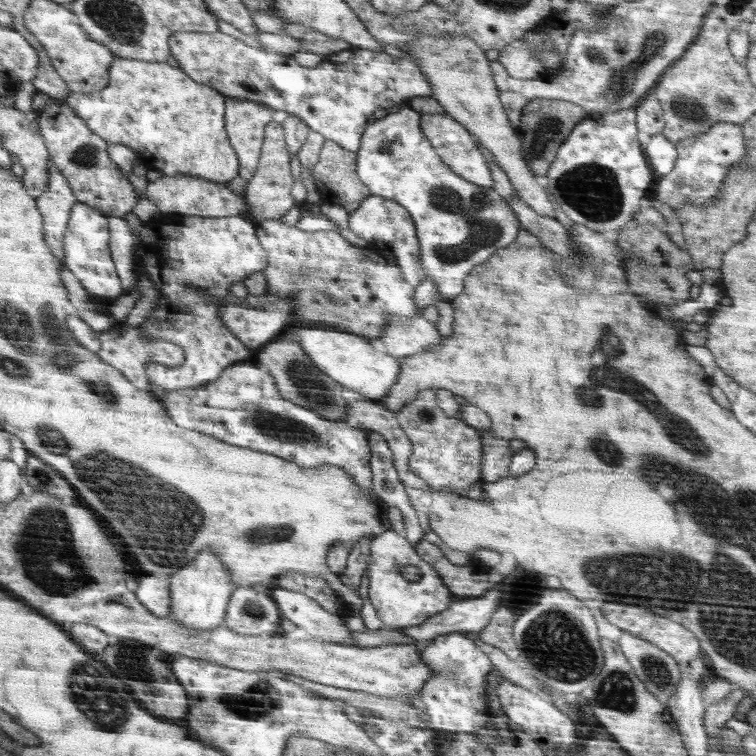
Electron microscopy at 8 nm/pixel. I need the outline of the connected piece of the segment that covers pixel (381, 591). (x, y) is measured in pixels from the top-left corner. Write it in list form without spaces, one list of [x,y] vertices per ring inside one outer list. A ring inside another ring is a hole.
[[[386,531],[371,539],[370,558],[367,564],[368,600],[374,606],[384,628],[404,628],[420,626],[430,616],[449,608],[457,600],[446,586],[435,566],[420,558],[417,551],[406,540],[394,531]],[[402,565],[416,565],[419,577],[412,581],[399,573]]]

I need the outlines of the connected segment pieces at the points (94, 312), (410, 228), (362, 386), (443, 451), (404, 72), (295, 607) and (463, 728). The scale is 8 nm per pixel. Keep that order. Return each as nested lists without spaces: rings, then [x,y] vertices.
[[[66,264],[62,267],[62,279],[70,289],[71,302],[76,306],[80,316],[92,328],[101,334],[118,324],[110,311],[110,304],[114,302],[114,299],[102,299],[92,295],[82,284],[82,280]]]
[[[373,194],[366,197],[361,202],[361,206],[352,214],[348,216],[348,229],[354,231],[354,234],[360,236],[370,243],[375,243],[377,246],[381,246],[382,249],[392,251],[392,254],[396,257],[397,265],[400,267],[402,277],[408,284],[412,284],[415,288],[426,279],[426,272],[422,270],[423,266],[420,260],[420,246],[418,246],[418,240],[416,240],[416,230],[406,208],[398,204],[395,200],[390,200],[384,196]]]
[[[291,324],[284,333],[287,337],[298,341],[298,346],[303,348],[314,364],[330,378],[347,386],[348,392],[365,400],[378,401],[397,384],[401,374],[401,362],[394,355],[386,356],[370,346],[368,340],[364,340],[357,334],[350,334],[339,328],[329,326],[297,326]]]
[[[437,389],[421,390],[419,396],[404,406],[404,409],[393,413],[413,443],[410,470],[432,489],[467,495],[470,486],[484,484],[482,434],[469,423],[445,413],[438,404]]]
[[[221,31],[179,32],[171,37],[171,46],[173,56],[194,80],[214,87],[226,97],[243,98],[256,104],[267,104],[273,110],[287,112],[305,122],[309,130],[321,134],[325,140],[338,143],[342,148],[352,152],[357,152],[358,148],[361,148],[361,140],[368,124],[366,120],[378,108],[392,108],[396,106],[396,102],[400,104],[406,98],[433,96],[433,86],[416,62],[409,58],[397,59],[385,52],[378,53],[365,48],[351,47],[349,50],[332,53],[325,57],[322,64],[310,68],[302,66],[293,55],[250,47],[242,40]]]
[[[272,588],[271,598],[277,604],[282,618],[296,624],[310,637],[331,643],[355,645],[351,631],[338,616],[330,614],[308,596],[284,588]]]
[[[451,632],[431,639],[431,643],[421,652],[421,658],[433,668],[433,676],[422,687],[419,696],[420,705],[428,716],[428,727],[436,732],[480,732],[486,726],[486,720],[491,717],[491,711],[486,709],[485,678],[489,676],[490,667],[493,666],[488,655],[476,647],[466,633]]]

